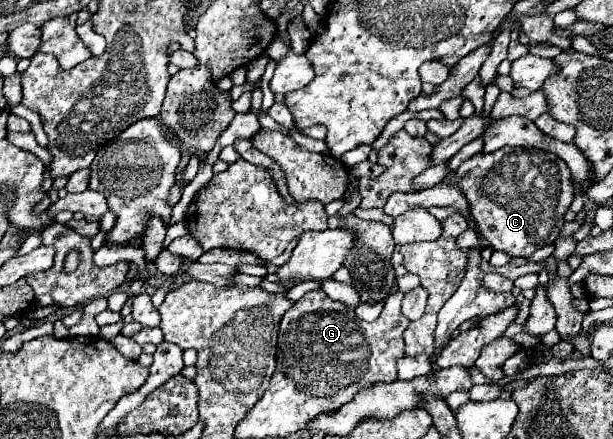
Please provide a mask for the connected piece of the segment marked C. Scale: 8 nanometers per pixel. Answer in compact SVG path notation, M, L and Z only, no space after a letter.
M503 147L487 155L477 153L455 171L455 183L469 201L469 211L477 223L479 233L495 251L505 251L513 257L531 257L537 249L553 245L565 223L563 215L573 201L573 179L567 165L557 159L557 155L539 149Z

